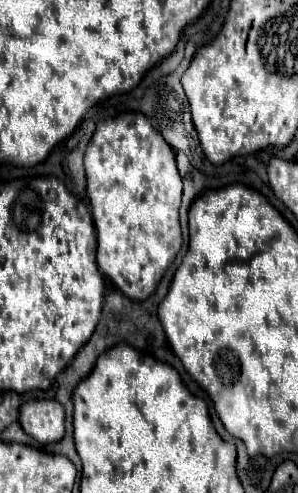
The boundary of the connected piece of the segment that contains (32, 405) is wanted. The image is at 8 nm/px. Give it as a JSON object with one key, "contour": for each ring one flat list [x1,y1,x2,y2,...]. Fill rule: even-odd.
{"contour":[[31,399,19,409,23,431,39,443,55,443,65,433,65,411,55,399]]}

